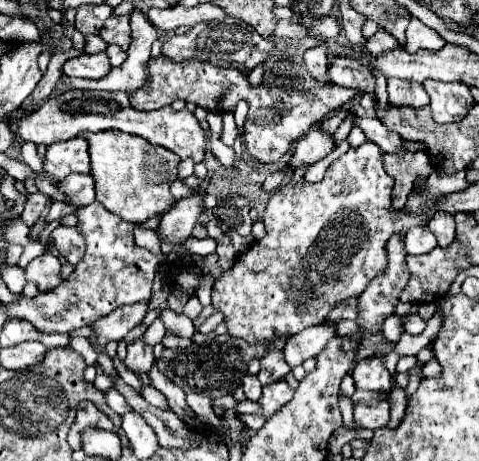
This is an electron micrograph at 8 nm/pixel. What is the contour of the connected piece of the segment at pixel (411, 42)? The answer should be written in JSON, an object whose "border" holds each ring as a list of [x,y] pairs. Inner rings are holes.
{"border":[[[411,18],[407,26],[407,44],[405,50],[409,54],[415,54],[417,50],[431,50],[437,52],[445,46],[445,40],[429,26],[425,26],[419,18]]]}

